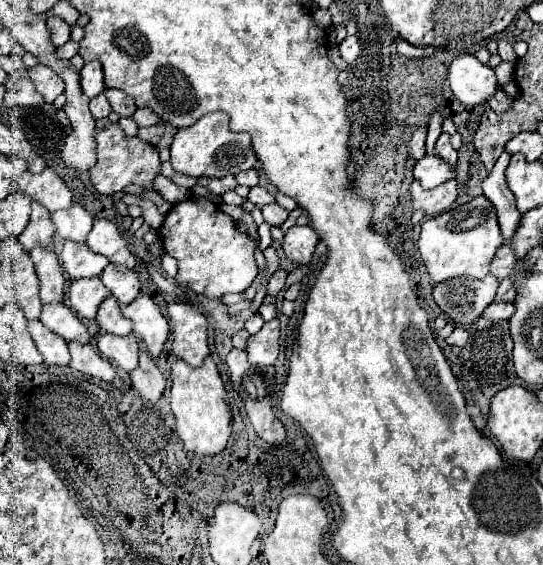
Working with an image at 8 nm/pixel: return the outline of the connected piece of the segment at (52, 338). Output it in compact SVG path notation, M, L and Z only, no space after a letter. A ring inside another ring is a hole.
M39 319L29 321L29 333L41 351L43 359L47 365L69 365L69 351L67 351L67 341L59 337L57 333L49 331Z

